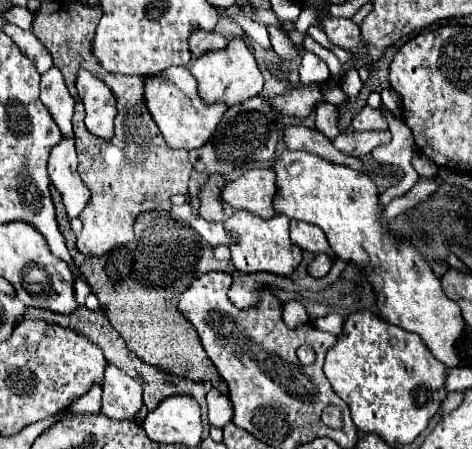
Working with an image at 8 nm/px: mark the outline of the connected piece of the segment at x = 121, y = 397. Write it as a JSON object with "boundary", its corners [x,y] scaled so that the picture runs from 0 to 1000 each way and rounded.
{"boundary":[[[242,813],[225,817],[225,840],[220,840],[216,866],[220,866],[216,911],[220,911],[225,929],[250,933],[250,938],[258,938],[258,933],[284,938],[288,924],[297,920],[297,911],[305,906],[297,853],[284,849],[280,840],[263,835]]]}

